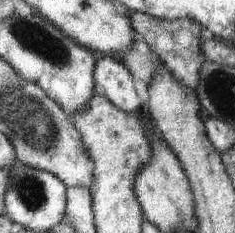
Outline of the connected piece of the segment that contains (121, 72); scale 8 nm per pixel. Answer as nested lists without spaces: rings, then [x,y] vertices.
[[[100,57],[93,68],[96,88],[116,107],[127,113],[139,112],[142,101],[134,89],[133,76],[116,58]]]

